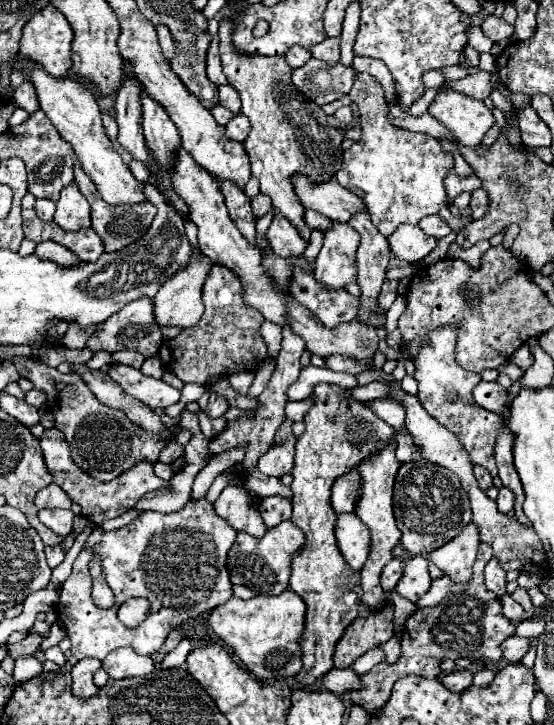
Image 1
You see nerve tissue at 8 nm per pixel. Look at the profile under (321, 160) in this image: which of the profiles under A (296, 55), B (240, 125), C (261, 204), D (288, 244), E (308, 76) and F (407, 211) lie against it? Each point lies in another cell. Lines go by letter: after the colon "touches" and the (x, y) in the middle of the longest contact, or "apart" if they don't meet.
A: touches (287, 64)
B: touches (250, 125)
C: touches (270, 199)
D: touches (292, 226)
E: touches (302, 92)
F: touches (340, 165)

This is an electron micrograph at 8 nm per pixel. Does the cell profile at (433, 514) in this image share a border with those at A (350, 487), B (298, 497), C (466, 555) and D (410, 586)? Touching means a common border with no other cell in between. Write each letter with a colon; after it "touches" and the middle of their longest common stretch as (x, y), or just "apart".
A: apart
B: touches (411, 461)
C: touches (449, 540)
D: touches (418, 555)

